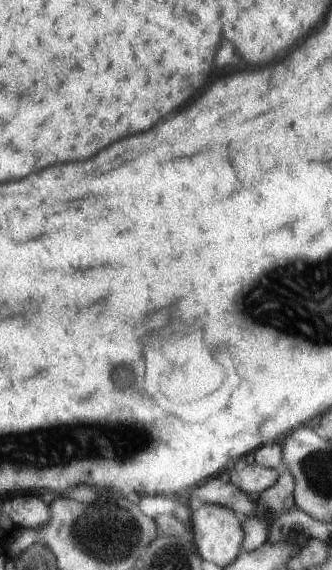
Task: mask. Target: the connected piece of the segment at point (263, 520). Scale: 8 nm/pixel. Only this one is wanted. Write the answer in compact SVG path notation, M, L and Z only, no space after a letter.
M281 467L281 481L277 481L277 485L273 485L273 489L267 489L261 497L255 497L255 501L257 501L255 513L251 515L237 513L245 529L245 545L243 545L245 553L253 553L261 549L265 543L269 543L273 521L297 509L293 475Z

